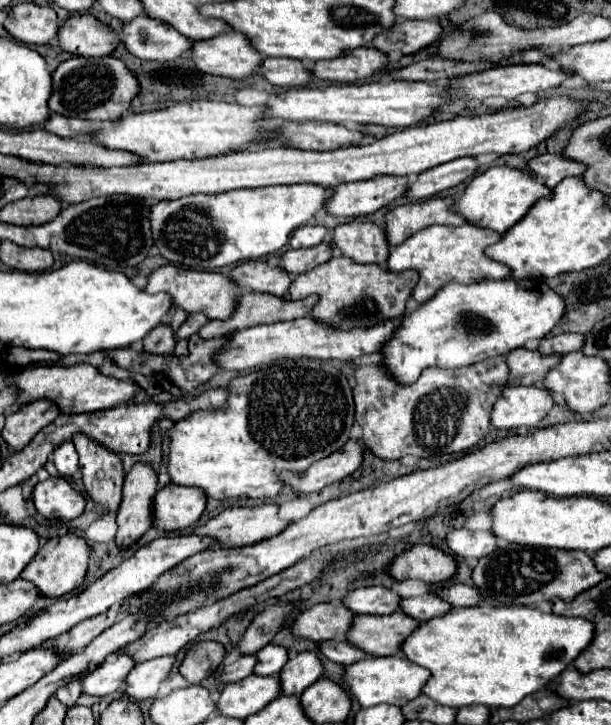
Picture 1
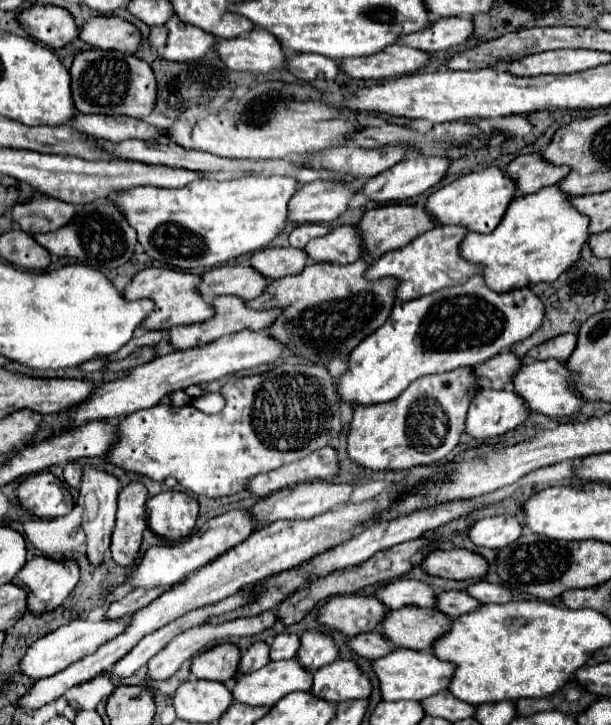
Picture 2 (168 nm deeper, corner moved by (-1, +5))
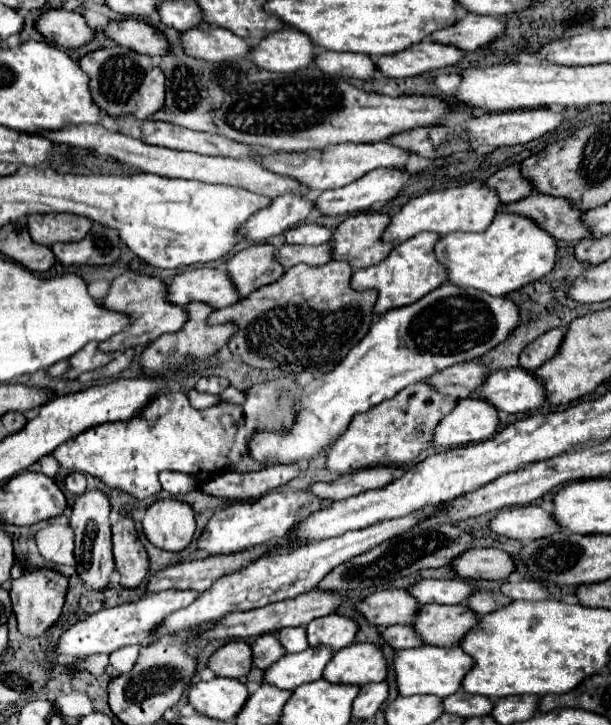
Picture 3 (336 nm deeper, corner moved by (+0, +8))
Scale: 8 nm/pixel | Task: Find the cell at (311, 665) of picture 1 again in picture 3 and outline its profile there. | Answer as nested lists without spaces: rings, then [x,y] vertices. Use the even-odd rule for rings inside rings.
[[[328,614],[322,618],[316,618],[308,624],[308,644],[310,648],[318,646],[328,646],[332,652],[338,652],[354,642],[358,626],[354,620],[338,616],[338,614]]]

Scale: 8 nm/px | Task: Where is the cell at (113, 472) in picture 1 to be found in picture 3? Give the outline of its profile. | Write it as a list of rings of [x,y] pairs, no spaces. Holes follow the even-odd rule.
[[[86,490],[82,496],[76,498],[72,506],[70,526],[76,534],[76,562],[78,562],[78,574],[82,580],[92,586],[94,590],[104,590],[112,578],[114,570],[114,558],[112,558],[112,532],[110,532],[110,502],[108,496],[102,490]]]

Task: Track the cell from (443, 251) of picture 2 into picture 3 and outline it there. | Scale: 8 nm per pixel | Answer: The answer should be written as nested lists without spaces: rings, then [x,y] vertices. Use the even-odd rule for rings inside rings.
[[[422,232],[412,236],[410,240],[394,246],[394,250],[384,258],[380,264],[356,270],[352,274],[352,284],[358,290],[376,288],[378,290],[378,302],[376,302],[376,314],[388,312],[392,308],[400,308],[406,304],[412,304],[420,300],[430,290],[442,286],[448,280],[448,270],[444,264],[438,262],[434,254],[434,246],[440,240],[436,232]]]

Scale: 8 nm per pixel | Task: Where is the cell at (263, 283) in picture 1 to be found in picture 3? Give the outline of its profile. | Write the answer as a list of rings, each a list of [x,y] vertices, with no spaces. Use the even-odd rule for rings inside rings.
[[[198,268],[186,270],[168,286],[168,300],[186,306],[192,300],[212,304],[214,308],[224,308],[240,300],[240,294],[234,290],[230,274],[218,268]]]

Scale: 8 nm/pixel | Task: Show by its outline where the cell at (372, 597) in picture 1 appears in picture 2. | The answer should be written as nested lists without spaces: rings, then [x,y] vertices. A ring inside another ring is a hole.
[[[395,579],[381,587],[375,597],[387,603],[389,609],[401,609],[407,605],[435,607],[435,589],[429,583],[415,579]]]

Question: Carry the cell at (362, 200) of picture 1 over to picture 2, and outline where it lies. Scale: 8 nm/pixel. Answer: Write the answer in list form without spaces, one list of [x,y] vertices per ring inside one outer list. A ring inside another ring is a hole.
[[[315,181],[299,187],[291,197],[287,209],[289,223],[315,223],[315,221],[333,221],[345,209],[349,199],[357,193],[353,183],[343,185],[337,181]]]

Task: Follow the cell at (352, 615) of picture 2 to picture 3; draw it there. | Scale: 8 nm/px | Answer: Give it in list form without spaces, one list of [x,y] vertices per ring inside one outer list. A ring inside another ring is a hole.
[[[378,590],[356,602],[354,608],[372,626],[384,628],[392,624],[410,624],[418,610],[418,602],[408,590]]]

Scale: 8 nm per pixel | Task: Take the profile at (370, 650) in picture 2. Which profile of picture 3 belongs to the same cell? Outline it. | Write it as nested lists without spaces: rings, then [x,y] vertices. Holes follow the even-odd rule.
[[[390,626],[380,630],[380,638],[392,646],[394,650],[400,648],[412,648],[412,646],[420,646],[422,640],[414,634],[414,630],[410,626]]]

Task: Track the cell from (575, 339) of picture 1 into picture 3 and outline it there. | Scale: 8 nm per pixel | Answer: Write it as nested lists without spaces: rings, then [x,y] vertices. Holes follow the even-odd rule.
[[[552,328],[550,332],[542,334],[534,344],[528,344],[520,354],[520,366],[526,370],[538,370],[544,362],[556,356],[560,350],[560,344],[564,340],[564,332],[560,328]]]

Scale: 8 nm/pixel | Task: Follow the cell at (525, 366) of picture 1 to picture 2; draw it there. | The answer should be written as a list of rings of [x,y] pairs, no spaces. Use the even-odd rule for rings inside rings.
[[[505,351],[495,355],[487,363],[481,363],[473,371],[477,377],[479,389],[507,389],[519,367],[521,367],[521,361],[511,351]]]

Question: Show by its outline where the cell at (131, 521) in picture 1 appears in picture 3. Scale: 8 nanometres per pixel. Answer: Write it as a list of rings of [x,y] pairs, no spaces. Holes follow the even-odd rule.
[[[122,512],[124,520],[112,526],[114,542],[114,562],[120,574],[120,584],[126,588],[136,588],[148,574],[148,554],[138,542],[138,532],[128,512]]]

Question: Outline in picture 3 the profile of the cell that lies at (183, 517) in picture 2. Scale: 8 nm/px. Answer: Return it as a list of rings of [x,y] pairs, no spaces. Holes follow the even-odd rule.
[[[164,498],[148,506],[142,520],[146,538],[164,550],[184,550],[194,536],[194,510],[190,504]]]

